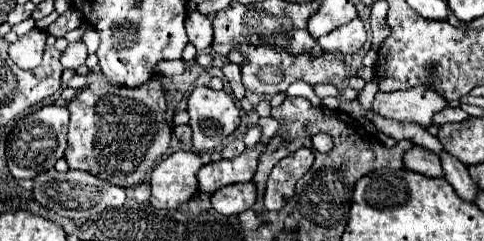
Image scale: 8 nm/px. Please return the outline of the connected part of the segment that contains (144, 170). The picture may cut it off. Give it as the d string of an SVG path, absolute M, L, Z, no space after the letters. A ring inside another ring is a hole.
M105 79L95 81L83 87L75 99L69 101L67 109L71 111L69 145L65 149L69 169L95 173L107 177L109 183L129 189L143 183L169 149L171 127L165 121L167 99L163 85L157 79L149 79L135 89L111 85Z

